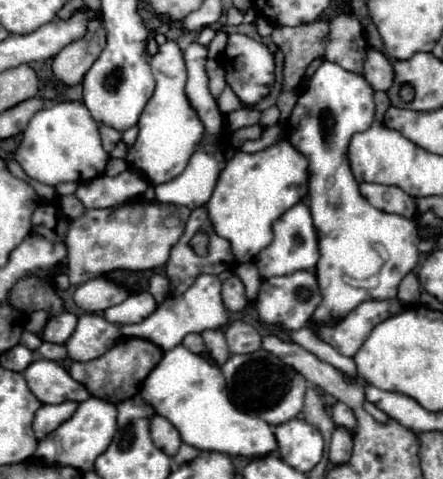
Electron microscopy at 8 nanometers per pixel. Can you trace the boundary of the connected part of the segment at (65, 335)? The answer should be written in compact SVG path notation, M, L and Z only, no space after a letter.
M59 313L57 317L49 319L41 337L43 341L49 341L49 343L65 343L73 335L75 327L77 327L77 315Z

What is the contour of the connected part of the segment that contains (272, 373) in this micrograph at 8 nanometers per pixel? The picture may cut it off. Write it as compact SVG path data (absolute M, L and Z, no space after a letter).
M267 351L231 355L227 363L221 367L221 371L227 379L229 397L233 405L239 407L239 411L257 415L269 425L281 425L299 415L303 407L303 395L307 389L307 381L295 369L283 365L275 355Z

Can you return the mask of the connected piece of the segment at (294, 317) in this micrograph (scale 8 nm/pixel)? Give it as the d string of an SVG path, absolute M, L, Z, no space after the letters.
M297 271L293 275L283 275L283 277L271 277L261 283L259 295L255 299L255 309L261 321L269 325L279 325L283 331L299 331L305 327L319 305L321 295L317 287L317 279L313 271Z

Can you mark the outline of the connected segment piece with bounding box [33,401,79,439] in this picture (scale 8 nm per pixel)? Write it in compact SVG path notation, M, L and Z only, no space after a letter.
M65 401L61 405L41 405L41 409L35 413L33 421L33 431L37 439L43 439L45 435L53 433L61 423L65 423L77 409L79 403L75 401Z

